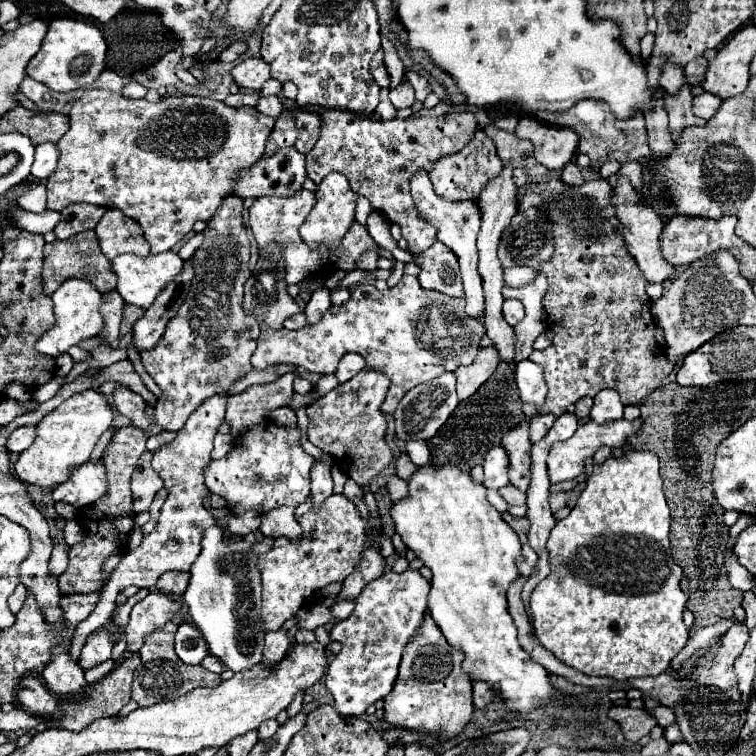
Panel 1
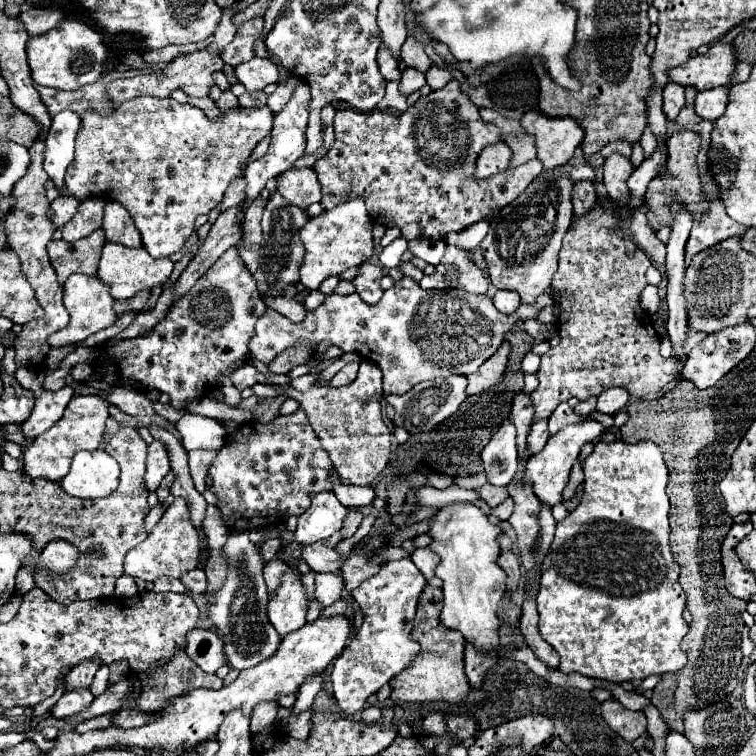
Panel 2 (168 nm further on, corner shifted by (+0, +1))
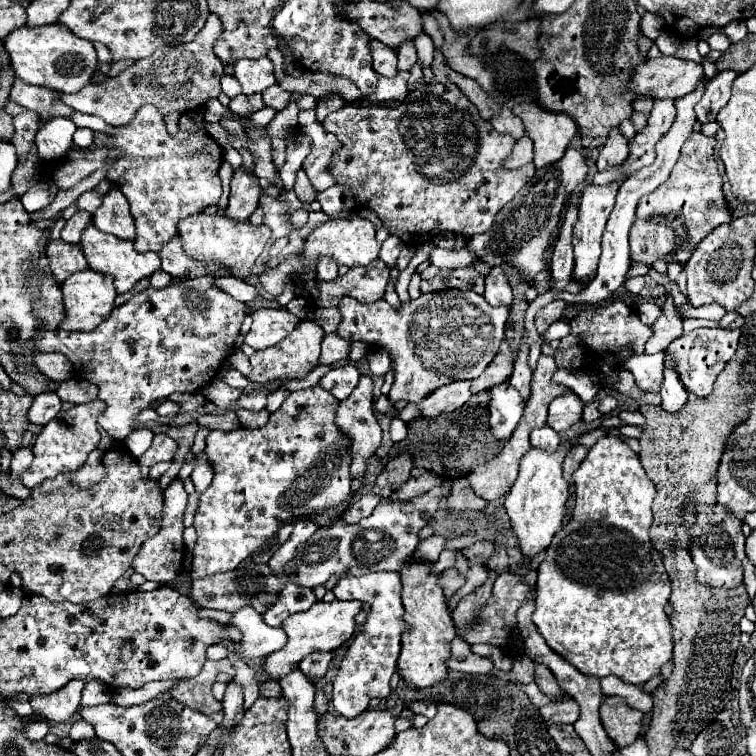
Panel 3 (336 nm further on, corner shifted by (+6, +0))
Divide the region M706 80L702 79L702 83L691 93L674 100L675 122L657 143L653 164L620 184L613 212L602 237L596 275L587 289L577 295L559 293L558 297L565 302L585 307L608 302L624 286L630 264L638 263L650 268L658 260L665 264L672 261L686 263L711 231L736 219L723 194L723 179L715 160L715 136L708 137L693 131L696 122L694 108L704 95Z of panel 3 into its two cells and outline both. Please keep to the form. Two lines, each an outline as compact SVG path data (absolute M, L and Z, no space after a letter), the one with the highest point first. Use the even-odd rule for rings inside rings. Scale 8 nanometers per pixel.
M706 78L702 79L702 83L699 83L699 86L697 86L694 91L691 91L691 93L687 93L687 95L683 95L674 100L676 108L675 122L673 122L670 131L657 143L656 158L653 164L637 171L637 173L634 173L629 179L626 179L623 184L620 184L613 212L607 220L606 229L602 237L602 252L596 275L594 279L590 281L587 289L577 293L577 295L572 295L570 292L559 293L558 297L565 300L565 302L580 304L585 307L600 305L601 303L612 300L615 292L624 286L625 277L630 266L629 232L636 218L638 201L643 195L655 191L671 174L673 166L680 157L683 144L687 142L687 138L694 132L693 125L696 122L694 108L698 101L701 100L702 95L704 95L706 80Z
M693 132L687 138L687 142L683 144L680 157L667 180L661 183L655 191L647 193L639 199L636 218L631 225L628 240L631 265L638 263L650 268L658 260L665 262L665 264L672 261L679 264L686 263L695 252L695 248L707 235L711 234L711 231L736 219L729 210L729 205L723 194L723 179L721 179L717 167L718 163L715 160L716 144L715 136L708 137L701 132Z

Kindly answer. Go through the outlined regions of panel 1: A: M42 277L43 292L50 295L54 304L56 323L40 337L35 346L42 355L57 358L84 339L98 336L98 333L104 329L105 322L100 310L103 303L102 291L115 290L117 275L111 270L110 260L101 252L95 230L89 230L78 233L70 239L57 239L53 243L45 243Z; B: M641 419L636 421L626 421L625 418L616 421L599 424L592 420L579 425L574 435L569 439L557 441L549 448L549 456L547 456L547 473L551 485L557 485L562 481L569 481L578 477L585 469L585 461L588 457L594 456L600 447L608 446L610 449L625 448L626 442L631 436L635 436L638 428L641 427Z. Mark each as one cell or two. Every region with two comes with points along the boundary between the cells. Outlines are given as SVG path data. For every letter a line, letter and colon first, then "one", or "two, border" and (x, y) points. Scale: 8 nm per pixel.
A: two, border (101, 291), (87, 280), (71, 277), (67, 278), (52, 295)
B: one

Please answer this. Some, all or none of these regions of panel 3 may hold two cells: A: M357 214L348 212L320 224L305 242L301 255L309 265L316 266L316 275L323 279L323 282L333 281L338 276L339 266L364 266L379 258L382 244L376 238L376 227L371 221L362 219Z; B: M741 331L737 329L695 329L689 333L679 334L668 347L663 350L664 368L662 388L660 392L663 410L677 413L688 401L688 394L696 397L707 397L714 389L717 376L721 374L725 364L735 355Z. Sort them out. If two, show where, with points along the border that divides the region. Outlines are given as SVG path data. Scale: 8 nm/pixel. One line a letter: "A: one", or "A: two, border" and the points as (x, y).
A: two, border (316, 264), (321, 257), (325, 256), (331, 257), (339, 265)
B: two, border (665, 357), (669, 356), (674, 361), (675, 371), (680, 379), (680, 383), (688, 393)

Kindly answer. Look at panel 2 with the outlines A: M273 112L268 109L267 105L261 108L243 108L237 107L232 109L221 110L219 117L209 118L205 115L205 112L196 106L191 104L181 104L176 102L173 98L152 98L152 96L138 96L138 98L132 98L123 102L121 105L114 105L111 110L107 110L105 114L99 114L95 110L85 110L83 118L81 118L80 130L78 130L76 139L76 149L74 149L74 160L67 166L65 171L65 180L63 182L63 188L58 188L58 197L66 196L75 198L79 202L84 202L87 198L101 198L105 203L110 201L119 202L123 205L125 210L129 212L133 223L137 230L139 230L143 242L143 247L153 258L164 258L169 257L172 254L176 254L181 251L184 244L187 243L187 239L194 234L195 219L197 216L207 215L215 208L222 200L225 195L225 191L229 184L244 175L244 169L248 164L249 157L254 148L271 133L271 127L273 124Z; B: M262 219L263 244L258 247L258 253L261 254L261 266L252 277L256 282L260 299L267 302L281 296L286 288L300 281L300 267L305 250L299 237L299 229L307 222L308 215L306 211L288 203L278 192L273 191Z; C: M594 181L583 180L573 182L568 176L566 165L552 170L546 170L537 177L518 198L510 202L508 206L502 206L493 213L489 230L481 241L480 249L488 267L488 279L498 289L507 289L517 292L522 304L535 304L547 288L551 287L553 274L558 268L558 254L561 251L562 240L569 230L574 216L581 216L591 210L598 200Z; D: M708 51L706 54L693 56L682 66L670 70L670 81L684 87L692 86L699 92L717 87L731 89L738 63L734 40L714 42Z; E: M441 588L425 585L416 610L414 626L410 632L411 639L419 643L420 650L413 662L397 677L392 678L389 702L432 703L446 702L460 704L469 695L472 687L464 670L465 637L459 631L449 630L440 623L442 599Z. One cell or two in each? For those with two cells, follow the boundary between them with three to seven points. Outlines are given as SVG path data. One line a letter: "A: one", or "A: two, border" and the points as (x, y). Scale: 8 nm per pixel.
A: one
B: one
C: two, border (574, 183), (571, 186), (571, 203), (574, 215)
D: one
E: one

